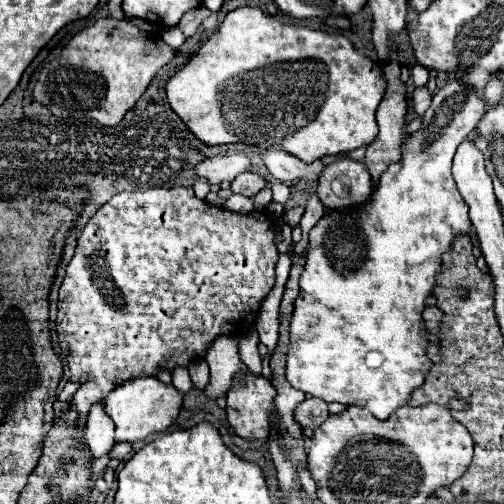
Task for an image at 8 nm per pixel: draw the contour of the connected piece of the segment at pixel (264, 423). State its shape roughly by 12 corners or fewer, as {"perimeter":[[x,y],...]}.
{"perimeter":[[247,372],[227,394],[227,420],[247,442],[269,440],[275,388]]}

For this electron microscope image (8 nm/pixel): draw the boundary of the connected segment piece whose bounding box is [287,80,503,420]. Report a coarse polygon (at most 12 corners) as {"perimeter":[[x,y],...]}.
{"perimeter":[[433,94],[367,204],[309,234],[287,380],[377,420],[431,366],[457,146],[503,96]]}

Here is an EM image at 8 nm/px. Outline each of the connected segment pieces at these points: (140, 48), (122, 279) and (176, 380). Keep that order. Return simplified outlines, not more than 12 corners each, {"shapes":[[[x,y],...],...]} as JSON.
{"shapes":[[[127,20],[39,74],[53,116],[117,126],[175,50]],[[119,192],[59,290],[71,402],[243,336],[275,220]],[[177,367],[172,372],[172,384],[185,393],[191,390],[188,369]]]}

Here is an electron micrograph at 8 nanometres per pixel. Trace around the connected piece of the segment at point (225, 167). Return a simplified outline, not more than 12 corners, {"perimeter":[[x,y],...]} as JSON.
{"perimeter":[[245,154],[205,158],[195,176],[209,184],[233,182],[249,170]]}

